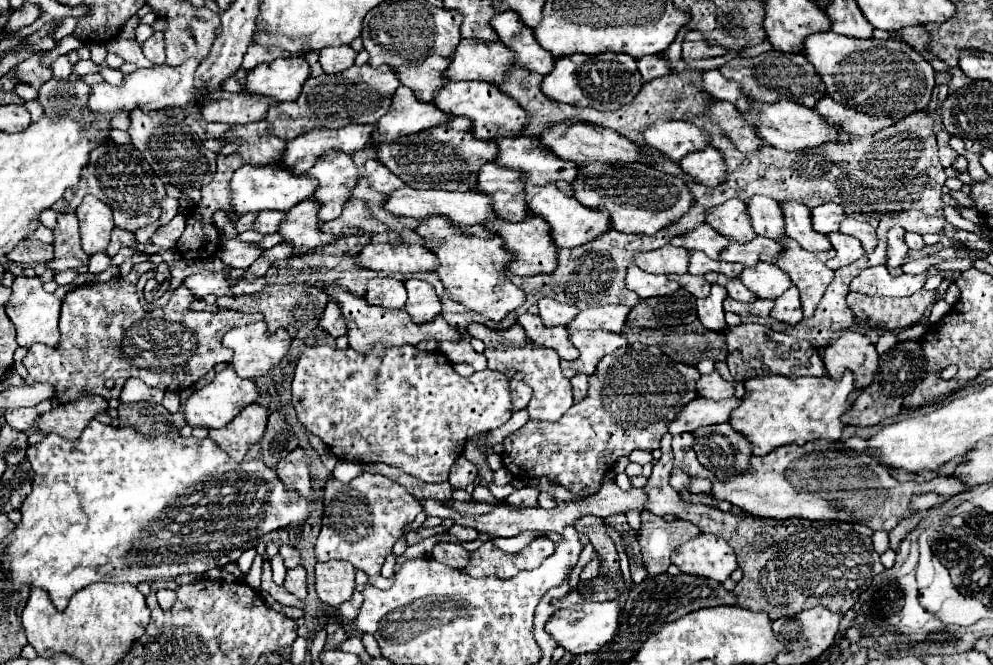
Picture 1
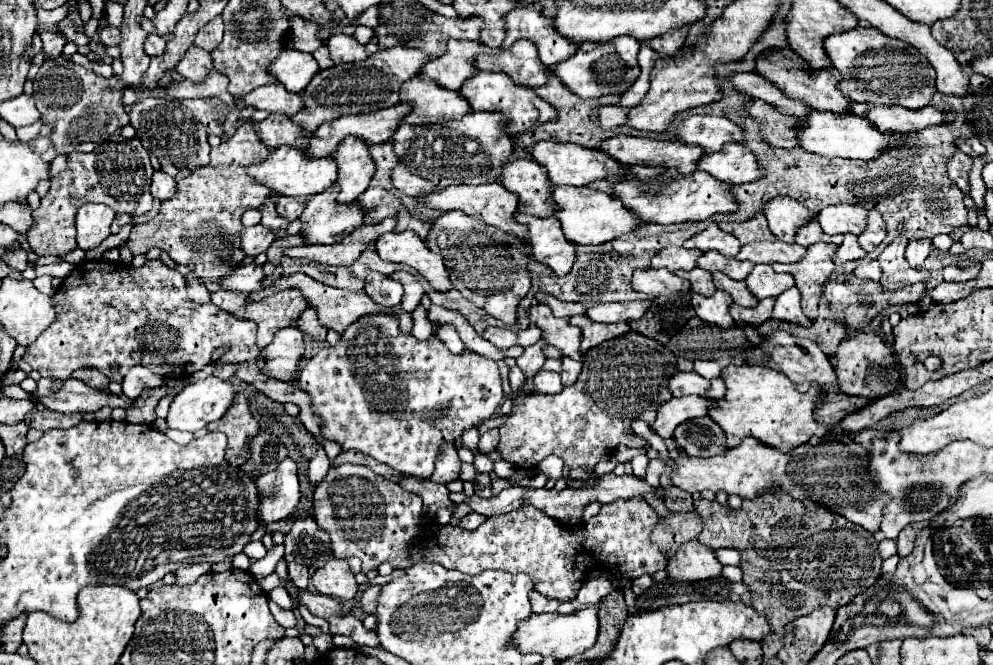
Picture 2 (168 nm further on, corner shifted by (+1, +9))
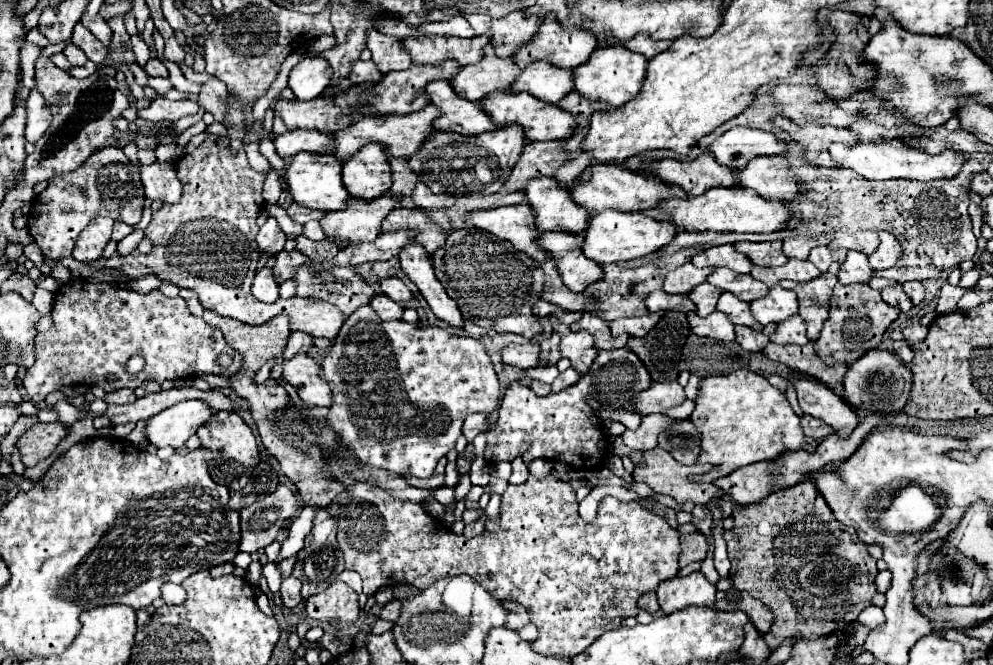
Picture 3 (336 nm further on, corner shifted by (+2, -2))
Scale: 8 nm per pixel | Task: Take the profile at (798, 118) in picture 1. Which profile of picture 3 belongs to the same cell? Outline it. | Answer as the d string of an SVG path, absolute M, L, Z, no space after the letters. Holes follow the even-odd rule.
M861 142L853 148L847 148L845 144L831 144L829 148L831 156L839 162L841 168L851 168L857 174L861 174L867 180L891 180L891 178L905 178L905 180L941 180L941 178L955 178L961 166L965 164L965 154L959 152L943 152L937 156L931 156L927 152L921 152L919 148L911 148L905 142Z

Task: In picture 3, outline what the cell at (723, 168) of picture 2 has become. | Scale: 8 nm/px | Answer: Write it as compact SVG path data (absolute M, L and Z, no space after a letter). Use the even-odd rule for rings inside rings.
M785 156L753 158L745 170L737 170L735 174L737 188L753 188L767 200L789 202L793 196L797 196L797 192L801 192L801 186L797 184L797 178L791 172Z

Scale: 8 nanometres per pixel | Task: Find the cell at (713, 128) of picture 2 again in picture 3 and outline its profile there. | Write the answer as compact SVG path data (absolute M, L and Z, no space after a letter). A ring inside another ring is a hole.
M731 128L715 140L709 152L715 154L719 164L741 170L745 168L745 164L749 164L749 160L757 156L777 156L787 152L787 144L779 140L773 132L753 128Z

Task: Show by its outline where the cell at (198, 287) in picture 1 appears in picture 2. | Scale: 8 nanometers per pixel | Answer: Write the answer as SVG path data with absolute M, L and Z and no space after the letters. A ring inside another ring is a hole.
M244 265L220 277L220 287L226 291L254 291L260 289L260 281L264 279L262 267L258 265Z

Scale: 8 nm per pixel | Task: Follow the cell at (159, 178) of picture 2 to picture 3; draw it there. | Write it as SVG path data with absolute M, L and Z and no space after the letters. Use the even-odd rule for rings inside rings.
M155 160L149 166L141 166L141 182L149 200L177 202L181 198L181 182L177 180L171 162Z

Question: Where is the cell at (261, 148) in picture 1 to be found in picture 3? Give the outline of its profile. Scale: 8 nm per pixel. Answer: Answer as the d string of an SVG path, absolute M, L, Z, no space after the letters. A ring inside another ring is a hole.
M291 130L275 138L275 148L281 158L291 158L299 152L331 152L333 136L317 130Z

